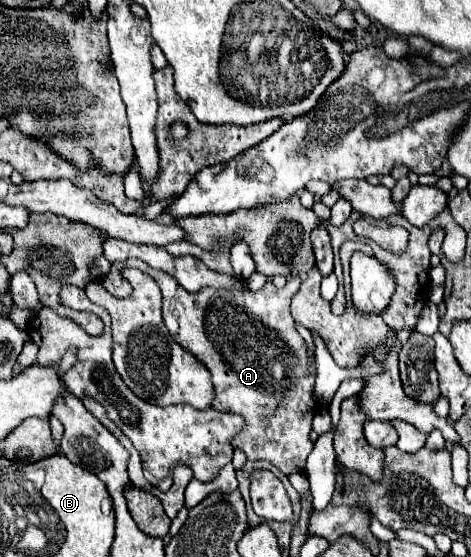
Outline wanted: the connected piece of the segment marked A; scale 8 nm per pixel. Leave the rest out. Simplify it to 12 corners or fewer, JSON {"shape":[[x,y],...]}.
{"shape":[[204,288],[162,310],[240,414],[250,460],[304,470],[318,410],[290,314],[270,294]]}

